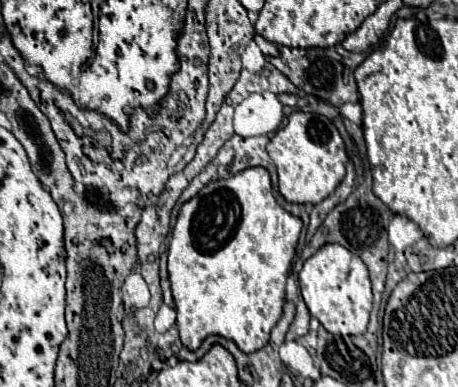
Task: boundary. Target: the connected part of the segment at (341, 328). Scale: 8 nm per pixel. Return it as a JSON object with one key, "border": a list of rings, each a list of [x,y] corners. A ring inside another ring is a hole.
{"border":[[[324,244],[304,262],[298,274],[298,284],[310,314],[318,318],[330,334],[356,336],[366,330],[372,308],[372,290],[368,268],[356,254],[340,244]]]}

